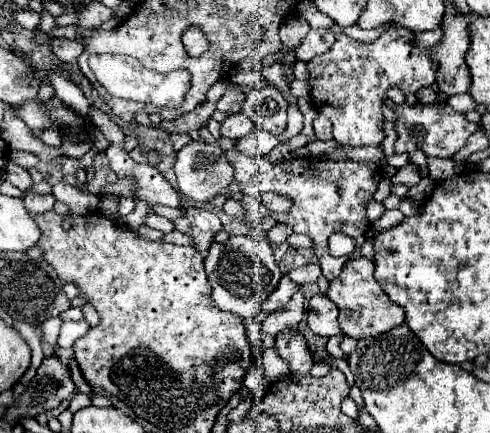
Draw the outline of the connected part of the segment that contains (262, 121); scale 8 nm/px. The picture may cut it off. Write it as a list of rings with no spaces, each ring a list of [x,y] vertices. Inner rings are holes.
[[[256,88],[252,90],[242,106],[242,114],[246,114],[254,126],[260,126],[272,134],[282,134],[286,130],[286,108],[288,102],[274,88]]]

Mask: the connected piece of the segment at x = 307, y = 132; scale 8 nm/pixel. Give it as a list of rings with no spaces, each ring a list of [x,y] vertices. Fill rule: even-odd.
[[[300,98],[298,100],[298,106],[300,106],[300,112],[304,114],[304,128],[302,128],[302,134],[308,138],[308,144],[312,144],[316,138],[312,136],[312,118],[318,114],[316,106],[310,102],[310,98]]]

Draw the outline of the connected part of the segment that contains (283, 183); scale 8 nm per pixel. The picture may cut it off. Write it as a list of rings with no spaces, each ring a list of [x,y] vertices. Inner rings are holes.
[[[228,150],[228,162],[234,166],[234,178],[240,182],[246,196],[260,198],[264,192],[276,192],[288,196],[294,204],[286,212],[276,212],[276,220],[288,224],[296,234],[308,234],[314,240],[314,254],[320,260],[322,276],[326,280],[336,280],[340,276],[348,258],[358,258],[360,248],[366,240],[366,230],[370,228],[366,218],[366,204],[372,200],[374,190],[380,180],[380,168],[376,164],[364,162],[322,162],[314,156],[290,158],[280,164],[270,164],[266,156],[244,156],[244,152]],[[332,232],[344,232],[356,238],[356,250],[344,258],[332,258],[328,254],[328,238]]]

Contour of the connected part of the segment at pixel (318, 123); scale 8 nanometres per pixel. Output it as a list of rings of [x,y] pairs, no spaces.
[[[316,116],[314,118],[314,132],[316,132],[316,138],[322,140],[322,142],[328,142],[332,140],[332,124],[326,116]]]

